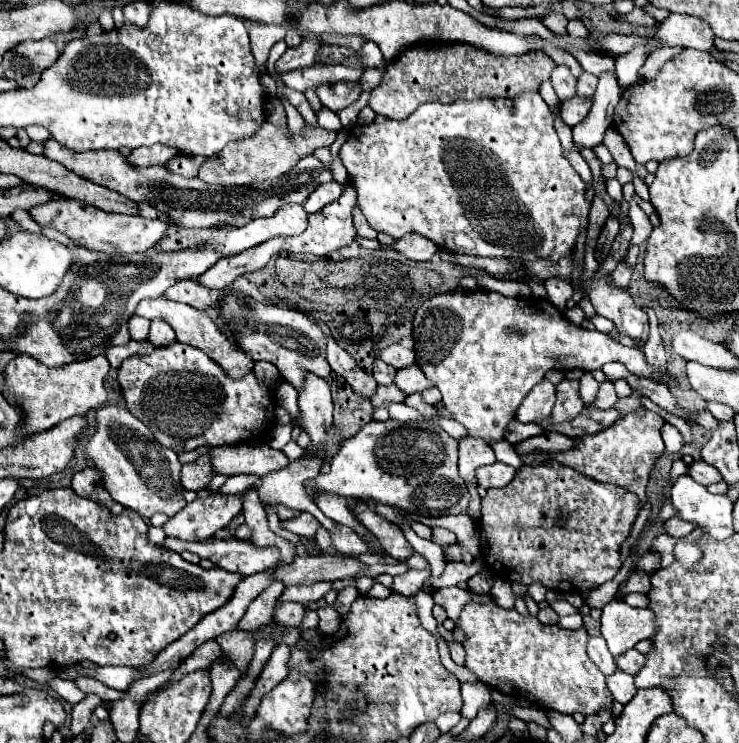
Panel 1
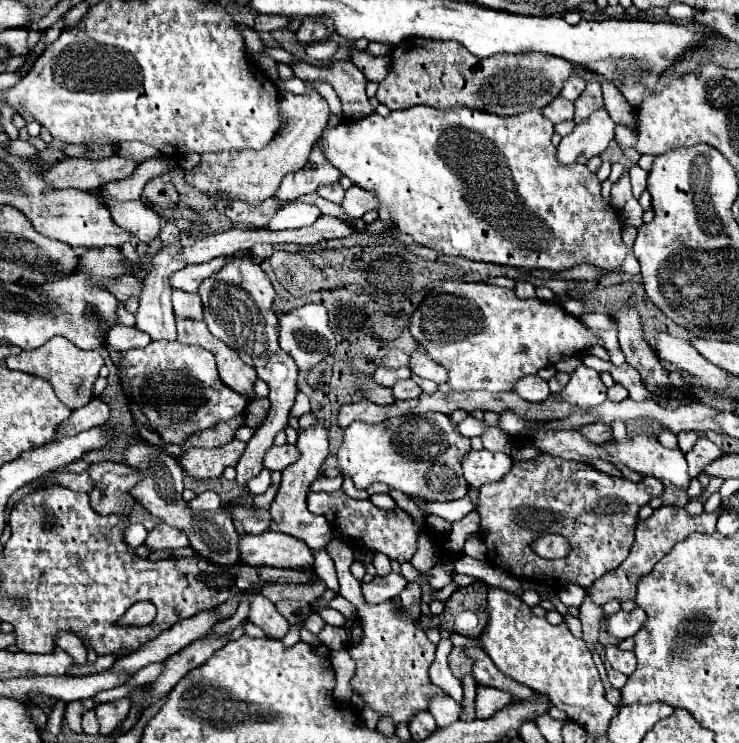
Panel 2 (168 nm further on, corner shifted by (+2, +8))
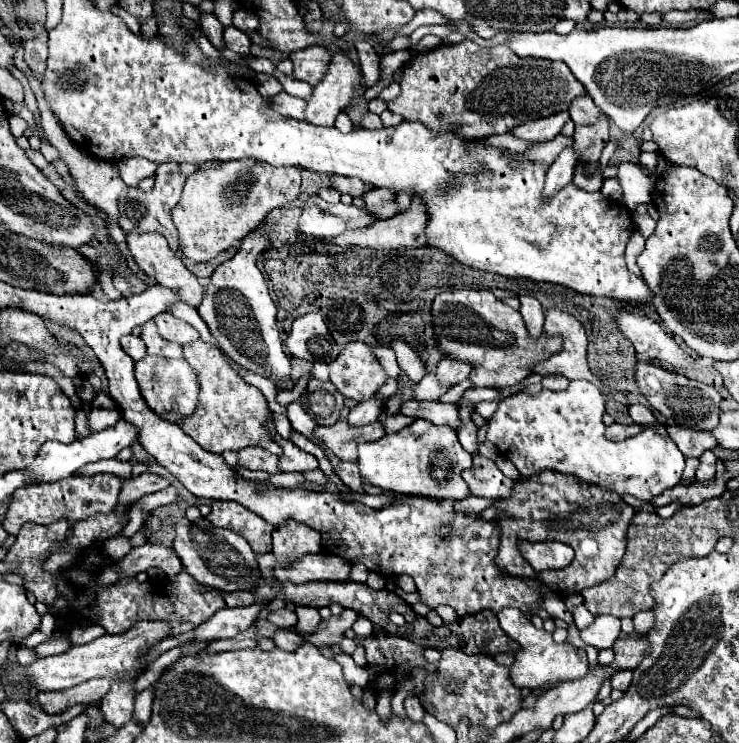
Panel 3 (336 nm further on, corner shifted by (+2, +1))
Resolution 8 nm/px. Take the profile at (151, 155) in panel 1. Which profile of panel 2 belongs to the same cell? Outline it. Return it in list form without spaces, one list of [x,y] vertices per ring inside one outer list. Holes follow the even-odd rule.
[[[117,154],[103,160],[67,158],[43,172],[43,176],[51,188],[95,190],[105,186],[107,182],[127,178],[135,168],[137,164],[133,160],[121,158]]]

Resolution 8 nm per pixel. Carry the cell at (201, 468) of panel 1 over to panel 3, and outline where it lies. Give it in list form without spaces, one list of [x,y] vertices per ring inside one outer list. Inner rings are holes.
[[[245,447],[237,455],[239,455],[239,463],[245,469],[251,469],[251,471],[263,469],[263,471],[269,471],[269,473],[279,473],[279,467],[277,467],[279,459],[277,459],[277,455],[273,455],[273,453],[265,451],[265,449]]]

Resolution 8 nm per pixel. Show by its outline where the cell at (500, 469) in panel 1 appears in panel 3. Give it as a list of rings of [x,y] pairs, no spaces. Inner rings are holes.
[[[475,455],[473,467],[463,471],[463,479],[469,485],[471,495],[487,497],[487,499],[507,497],[513,487],[513,479],[505,477],[495,465],[495,461],[485,459],[481,455]]]

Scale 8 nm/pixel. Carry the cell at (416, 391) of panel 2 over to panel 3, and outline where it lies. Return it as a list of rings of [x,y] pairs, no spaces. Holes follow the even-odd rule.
[[[425,375],[413,389],[415,401],[435,401],[439,399],[449,387],[443,387],[433,375]]]

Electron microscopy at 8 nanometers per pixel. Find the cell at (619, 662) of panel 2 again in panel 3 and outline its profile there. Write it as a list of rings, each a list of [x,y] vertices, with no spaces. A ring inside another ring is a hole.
[[[631,669],[615,671],[613,677],[611,677],[611,685],[613,685],[613,689],[627,691],[627,687],[629,687],[629,683],[631,683],[631,677],[633,677],[633,671],[631,671]]]

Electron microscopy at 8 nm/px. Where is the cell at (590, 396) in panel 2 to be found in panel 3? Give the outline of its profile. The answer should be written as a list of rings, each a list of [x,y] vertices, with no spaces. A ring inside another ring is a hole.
[[[571,381],[569,387],[563,391],[543,389],[535,397],[515,393],[515,395],[509,395],[505,401],[501,401],[499,409],[489,419],[487,441],[491,441],[507,459],[513,461],[521,477],[531,477],[543,469],[551,469],[559,473],[577,475],[579,479],[587,483],[607,487],[611,491],[617,491],[619,495],[629,493],[637,497],[639,501],[651,501],[655,495],[679,483],[683,467],[685,467],[685,457],[667,435],[659,435],[657,431],[643,429],[641,433],[637,433],[635,437],[629,437],[627,441],[613,443],[605,439],[603,415],[605,415],[605,397],[589,381]]]

